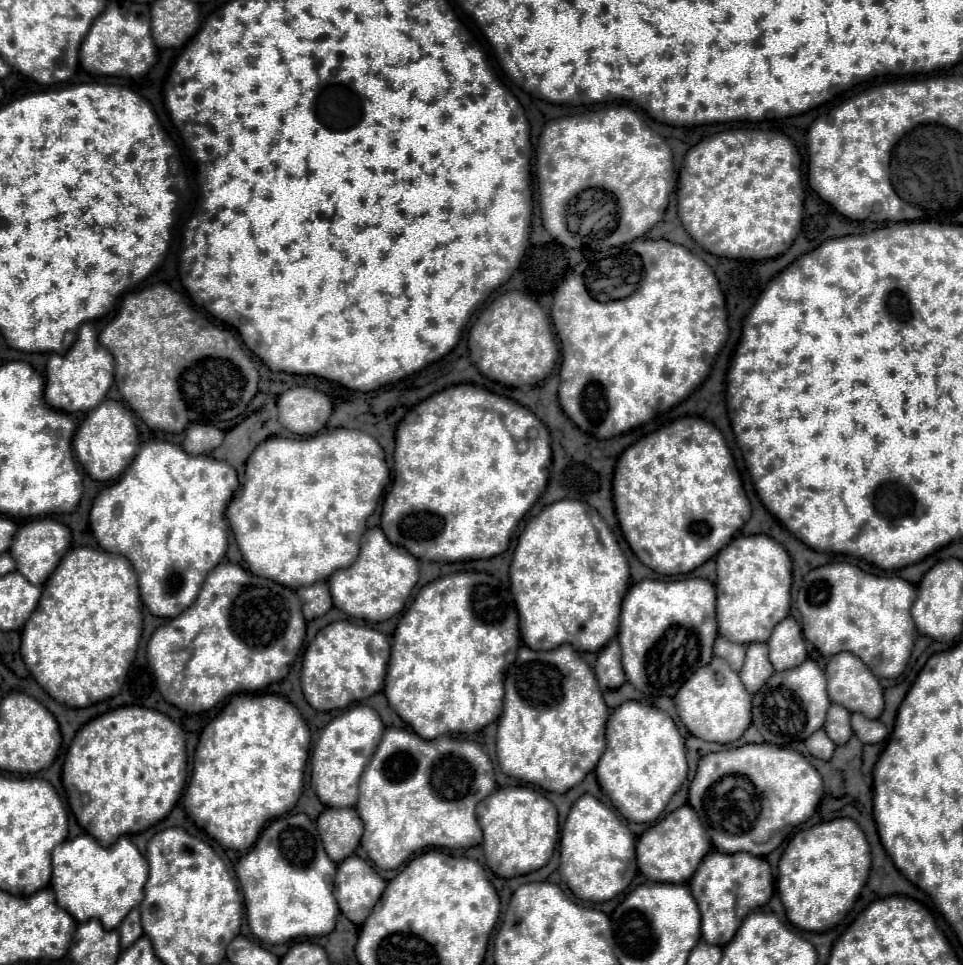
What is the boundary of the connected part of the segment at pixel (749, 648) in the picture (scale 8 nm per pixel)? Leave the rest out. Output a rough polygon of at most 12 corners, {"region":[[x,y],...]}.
{"region":[[766,643],[746,645],[740,679],[756,693],[774,673]]}

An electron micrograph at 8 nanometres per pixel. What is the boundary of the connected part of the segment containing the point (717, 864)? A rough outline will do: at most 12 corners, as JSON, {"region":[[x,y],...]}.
{"region":[[710,851],[688,885],[720,947],[774,893],[768,861]]}

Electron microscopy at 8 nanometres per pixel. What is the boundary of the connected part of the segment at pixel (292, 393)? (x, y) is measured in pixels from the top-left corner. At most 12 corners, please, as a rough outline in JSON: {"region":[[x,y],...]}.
{"region":[[308,387],[278,397],[278,419],[296,435],[324,429],[330,397]]}

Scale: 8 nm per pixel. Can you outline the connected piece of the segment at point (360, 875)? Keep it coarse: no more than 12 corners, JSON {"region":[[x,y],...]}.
{"region":[[358,855],[338,865],[334,897],[360,925],[386,881]]}

